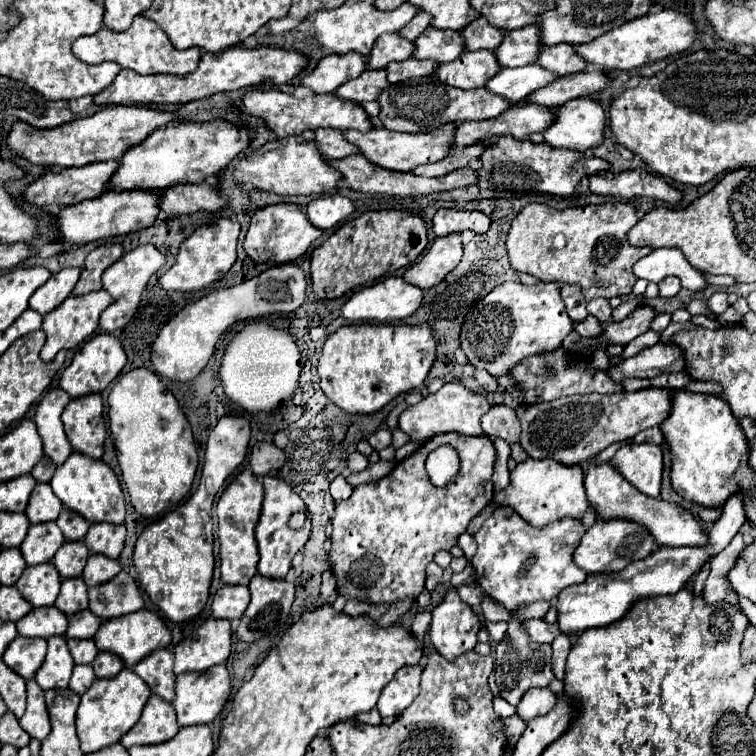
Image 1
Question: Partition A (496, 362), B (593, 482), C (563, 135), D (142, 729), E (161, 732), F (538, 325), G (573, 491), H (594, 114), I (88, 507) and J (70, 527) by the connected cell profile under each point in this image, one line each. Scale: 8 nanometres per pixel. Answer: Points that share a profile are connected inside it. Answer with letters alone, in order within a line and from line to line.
A F
B
C H
D E
G
I
J

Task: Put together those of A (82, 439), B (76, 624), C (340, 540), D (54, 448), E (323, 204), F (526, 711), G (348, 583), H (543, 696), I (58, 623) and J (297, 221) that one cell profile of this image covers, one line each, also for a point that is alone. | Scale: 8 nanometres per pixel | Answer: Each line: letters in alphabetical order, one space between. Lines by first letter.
A
B
C G
D
E
F H
I
J

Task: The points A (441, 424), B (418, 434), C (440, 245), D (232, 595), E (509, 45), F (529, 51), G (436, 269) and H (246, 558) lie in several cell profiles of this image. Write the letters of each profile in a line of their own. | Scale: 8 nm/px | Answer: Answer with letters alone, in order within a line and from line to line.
A B
C G
D
E F
H

